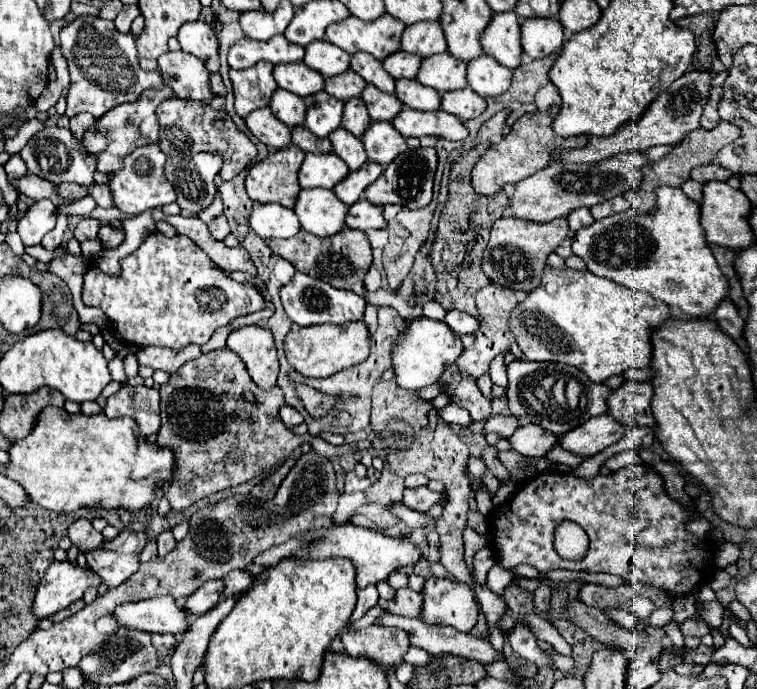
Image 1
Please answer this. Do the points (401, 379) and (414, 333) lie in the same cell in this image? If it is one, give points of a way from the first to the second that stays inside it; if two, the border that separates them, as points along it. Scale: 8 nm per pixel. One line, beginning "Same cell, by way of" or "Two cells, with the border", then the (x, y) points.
Same cell, by way of (411, 356)

